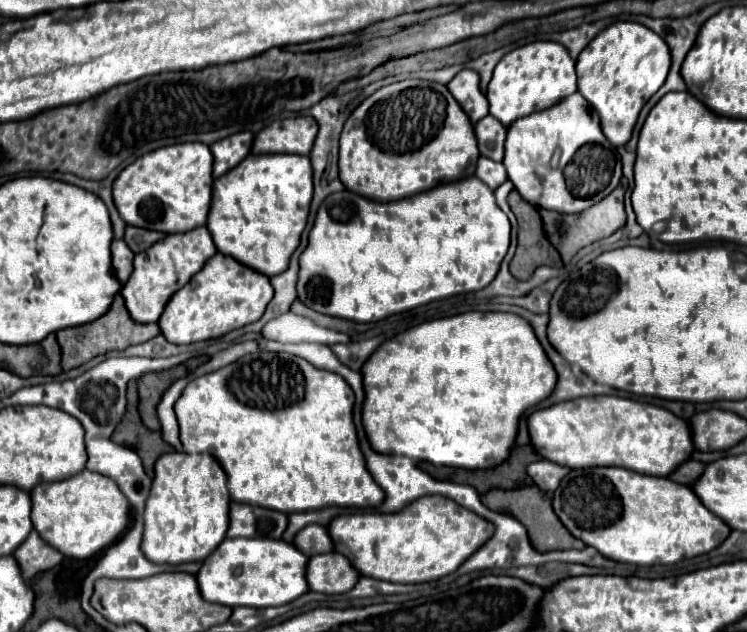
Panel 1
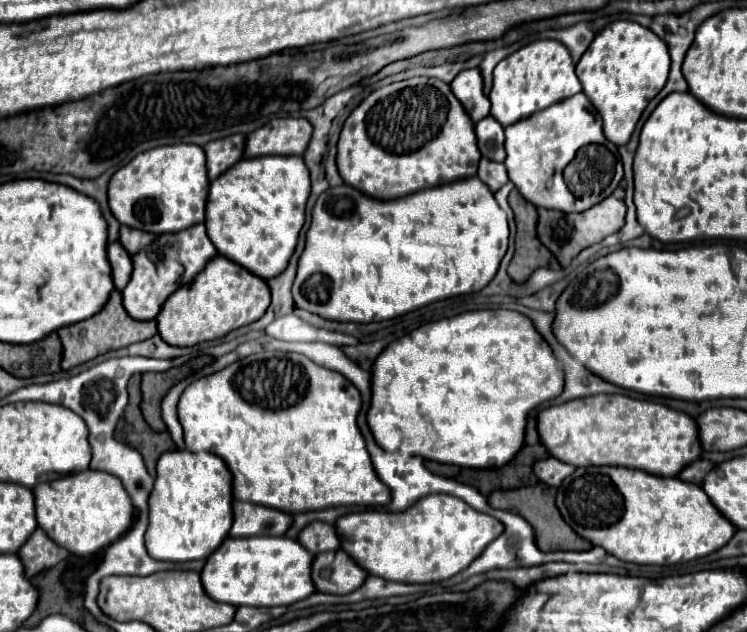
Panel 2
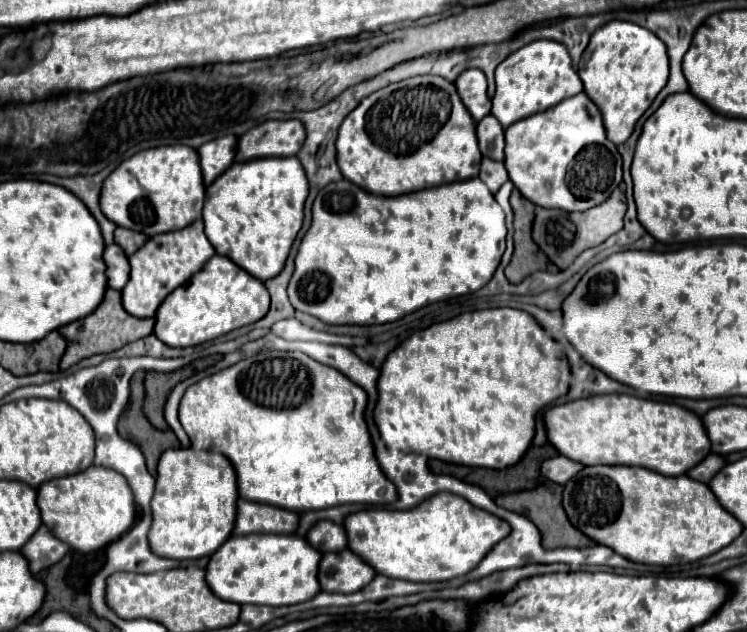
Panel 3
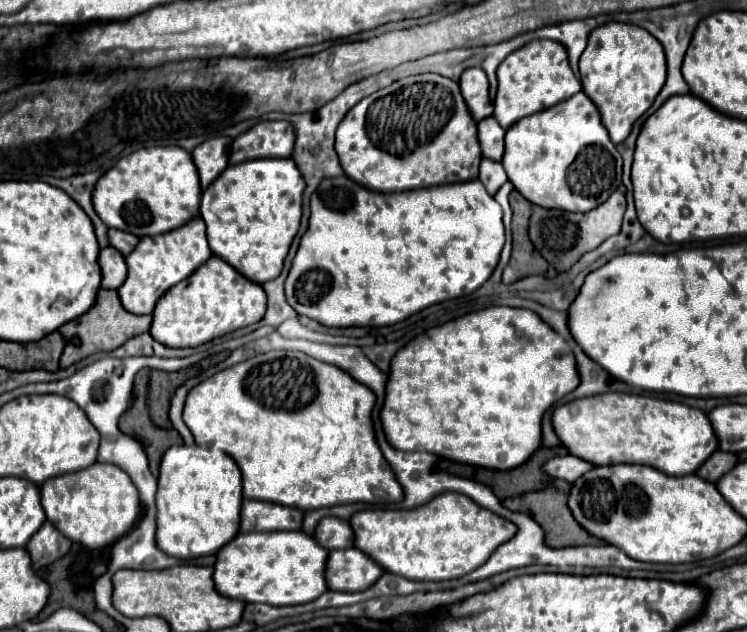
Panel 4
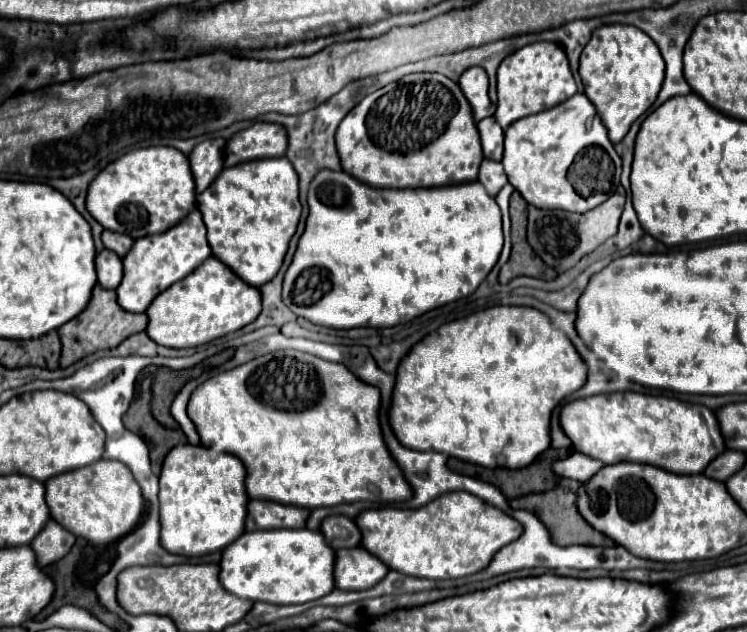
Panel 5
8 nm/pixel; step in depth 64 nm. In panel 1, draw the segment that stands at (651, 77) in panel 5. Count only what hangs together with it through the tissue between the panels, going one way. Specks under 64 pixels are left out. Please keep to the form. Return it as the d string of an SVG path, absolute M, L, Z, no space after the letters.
M614 22L602 30L578 56L578 92L596 108L602 120L604 136L614 146L630 140L642 106L660 90L670 70L670 52L666 42L650 28L638 22Z

